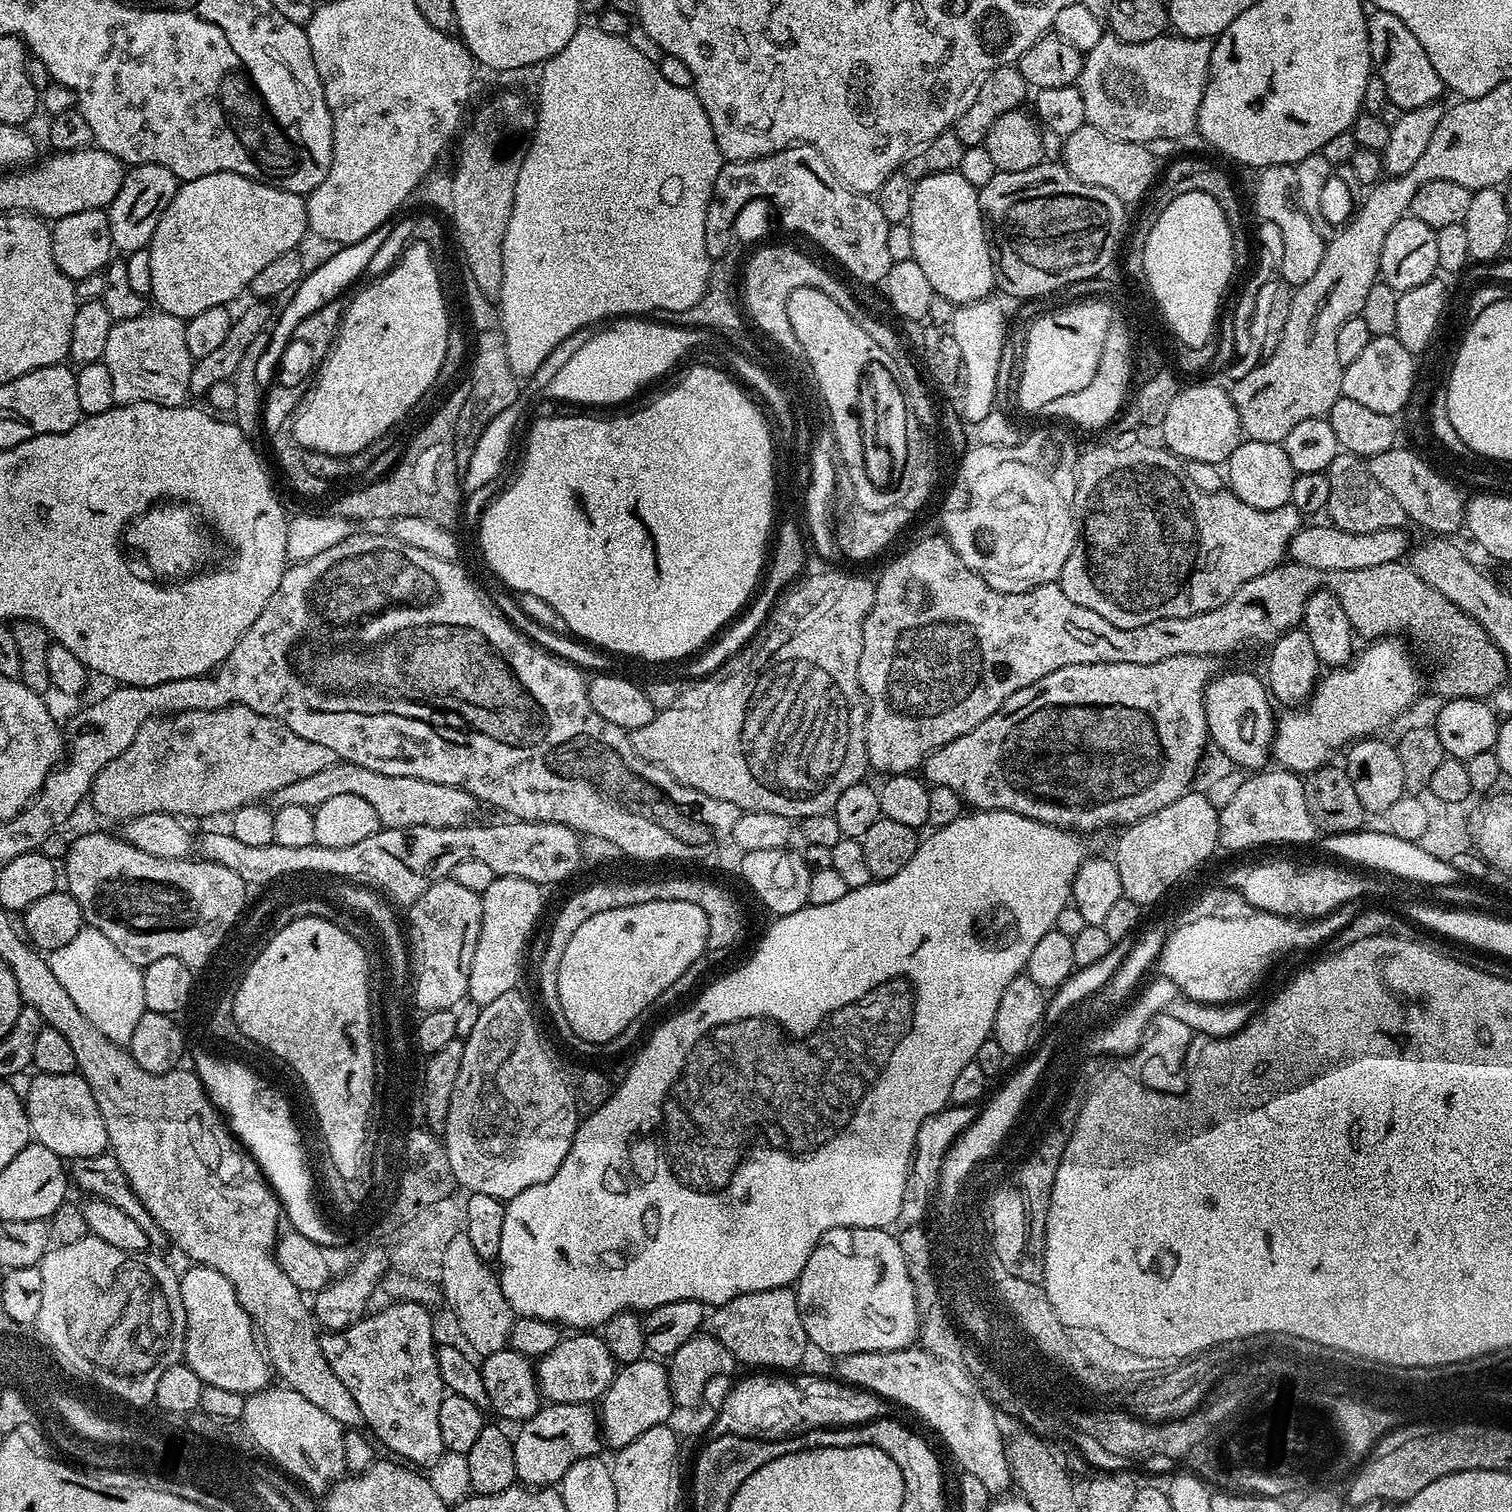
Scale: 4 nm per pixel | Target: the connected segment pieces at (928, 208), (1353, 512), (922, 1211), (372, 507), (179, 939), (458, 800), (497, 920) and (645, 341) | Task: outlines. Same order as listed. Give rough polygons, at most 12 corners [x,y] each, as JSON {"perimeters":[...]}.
{"perimeters":[[[959,170],[915,181],[912,259],[953,306],[994,265],[980,193]],[[1361,457],[1330,462],[1326,516],[1350,534],[1405,527]],[[949,1103],[918,1126],[898,1221],[924,1223],[952,1144],[977,1105]],[[469,395],[405,445],[392,474],[340,496],[351,522],[424,518],[453,529],[463,498],[453,426]],[[88,832],[63,883],[137,966],[216,948],[242,898],[213,860]],[[337,762],[271,796],[316,809],[355,794],[385,828],[461,828],[478,802],[458,786]],[[498,876],[482,893],[467,999],[517,991],[541,885]],[[620,318],[551,391],[620,400],[701,341],[698,328]]]}

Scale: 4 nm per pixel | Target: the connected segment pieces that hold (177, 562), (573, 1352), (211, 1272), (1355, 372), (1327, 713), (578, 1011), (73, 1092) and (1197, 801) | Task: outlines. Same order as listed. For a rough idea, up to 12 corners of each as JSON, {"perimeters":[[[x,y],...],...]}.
{"perimeters":[[[161,502],[126,529],[160,578],[186,578],[204,556],[195,507]],[[594,1332],[539,1357],[549,1403],[602,1398],[618,1366]],[[180,1276],[183,1363],[206,1386],[269,1387],[270,1365],[234,1286]],[[1394,334],[1343,365],[1343,396],[1395,417],[1418,360]],[[1396,638],[1317,679],[1276,722],[1297,774],[1380,734],[1420,696]],[[594,914],[558,966],[573,1033],[606,1043],[708,948],[706,914]],[[79,1071],[42,1072],[22,1096],[32,1140],[65,1162],[107,1153]],[[1203,791],[1127,825],[1123,899],[1147,906],[1218,852]]]}

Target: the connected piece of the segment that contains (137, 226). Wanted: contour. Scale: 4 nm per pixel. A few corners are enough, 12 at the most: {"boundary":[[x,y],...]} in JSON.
{"boundary":[[166,166],[125,171],[106,209],[117,253],[151,245],[177,187]]}

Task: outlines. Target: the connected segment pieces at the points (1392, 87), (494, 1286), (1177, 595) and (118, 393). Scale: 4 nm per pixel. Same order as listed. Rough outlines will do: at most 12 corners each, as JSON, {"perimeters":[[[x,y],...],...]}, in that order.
{"perimeters":[[[1368,18],[1372,67],[1387,103],[1437,103],[1446,89],[1402,18]],[[464,1231],[447,1243],[440,1288],[482,1358],[514,1319],[499,1275]],[[1167,448],[1078,456],[1060,589],[1114,626],[1220,608],[1285,563],[1291,502]],[[185,321],[113,323],[102,363],[116,404],[189,399]]]}

